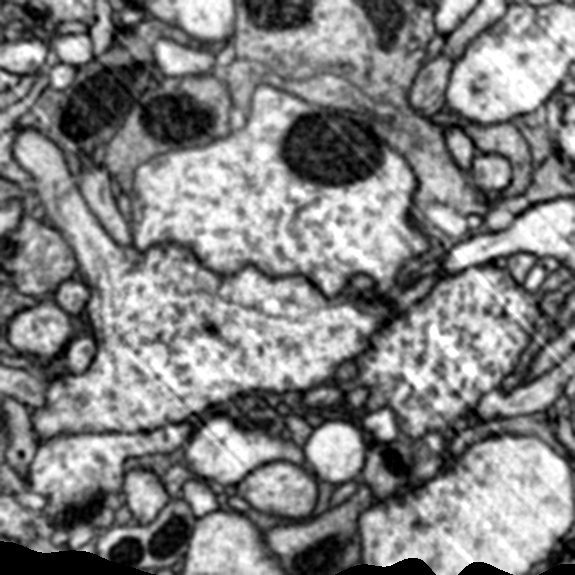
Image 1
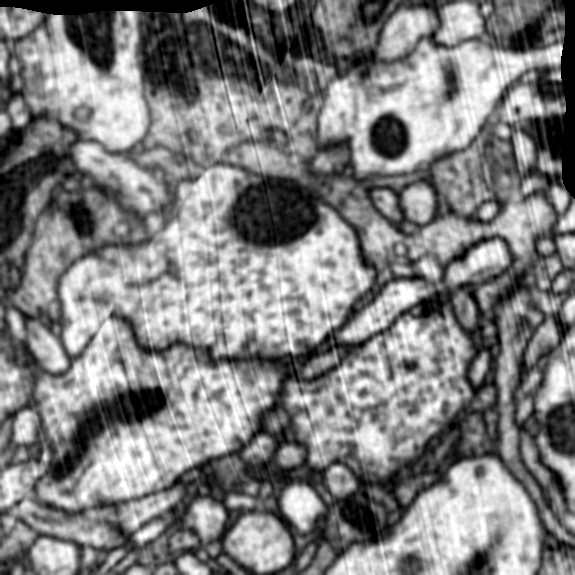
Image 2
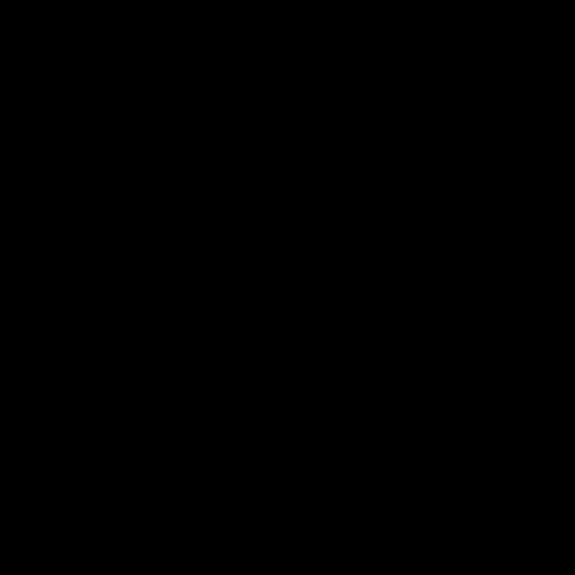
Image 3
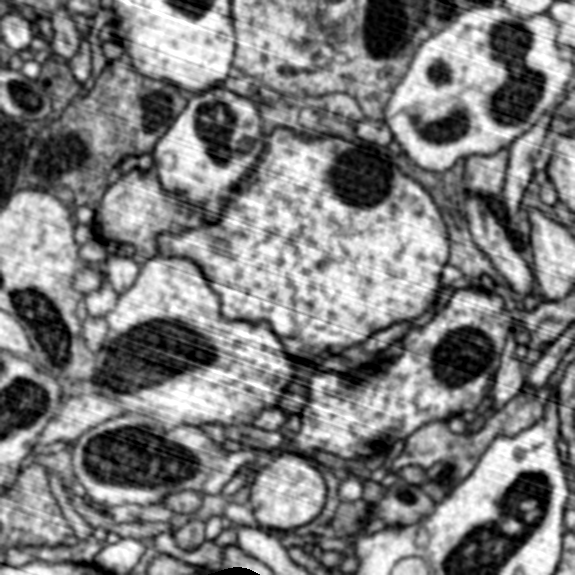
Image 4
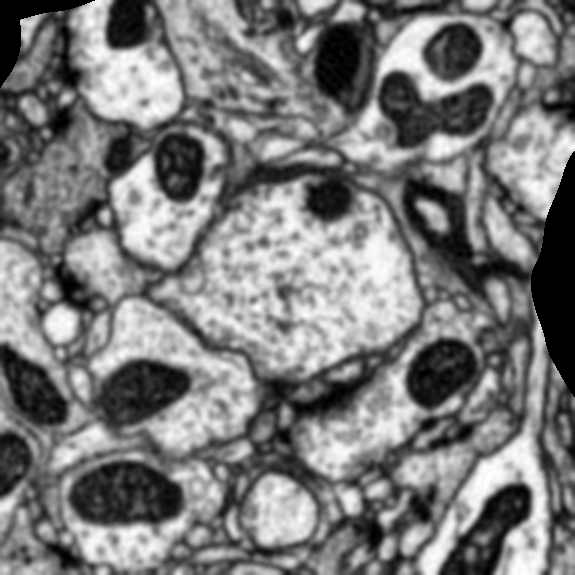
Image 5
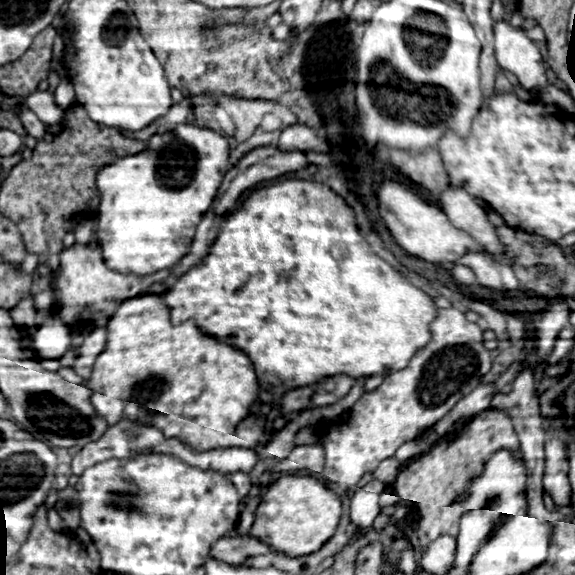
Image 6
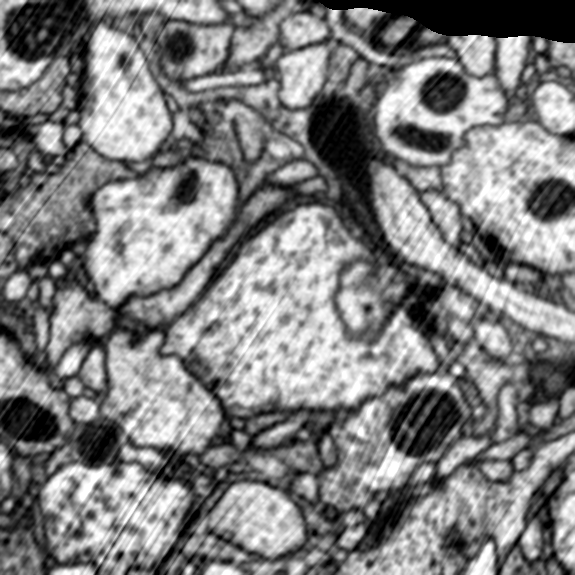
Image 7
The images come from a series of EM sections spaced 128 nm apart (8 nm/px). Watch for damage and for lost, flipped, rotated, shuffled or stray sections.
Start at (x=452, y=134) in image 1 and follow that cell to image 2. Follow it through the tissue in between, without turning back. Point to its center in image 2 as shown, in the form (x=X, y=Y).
(x=386, y=201)

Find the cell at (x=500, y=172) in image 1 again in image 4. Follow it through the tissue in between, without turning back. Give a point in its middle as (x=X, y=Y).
(x=485, y=175)

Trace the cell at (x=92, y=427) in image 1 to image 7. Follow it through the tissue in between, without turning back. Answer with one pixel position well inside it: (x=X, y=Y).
(x=158, y=404)

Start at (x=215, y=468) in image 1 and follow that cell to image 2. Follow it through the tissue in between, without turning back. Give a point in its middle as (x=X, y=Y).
(x=206, y=517)

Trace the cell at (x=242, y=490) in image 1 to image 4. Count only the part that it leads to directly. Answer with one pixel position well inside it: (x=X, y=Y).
(x=290, y=492)

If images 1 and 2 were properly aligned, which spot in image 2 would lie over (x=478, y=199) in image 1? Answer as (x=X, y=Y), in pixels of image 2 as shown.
(x=409, y=239)

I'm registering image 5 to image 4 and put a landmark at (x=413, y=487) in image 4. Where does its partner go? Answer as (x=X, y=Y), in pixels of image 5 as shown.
(x=402, y=502)

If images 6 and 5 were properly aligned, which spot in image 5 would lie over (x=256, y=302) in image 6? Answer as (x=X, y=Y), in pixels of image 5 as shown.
(x=257, y=306)

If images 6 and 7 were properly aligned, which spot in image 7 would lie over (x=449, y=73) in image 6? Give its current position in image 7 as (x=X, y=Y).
(x=467, y=119)

